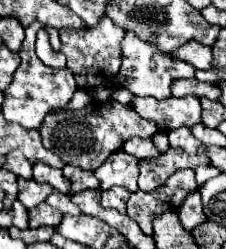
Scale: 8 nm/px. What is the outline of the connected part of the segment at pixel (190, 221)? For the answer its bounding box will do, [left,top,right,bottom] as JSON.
[177,187,205,231]

